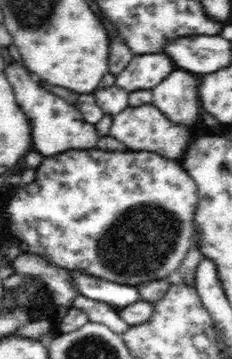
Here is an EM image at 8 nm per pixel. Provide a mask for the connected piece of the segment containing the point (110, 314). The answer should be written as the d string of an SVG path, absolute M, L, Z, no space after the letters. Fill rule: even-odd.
M83 295L76 296L72 300L72 306L83 309L87 313L88 321L105 324L113 332L122 335L122 332L129 328L129 325L121 319L117 308L113 305L85 298Z

